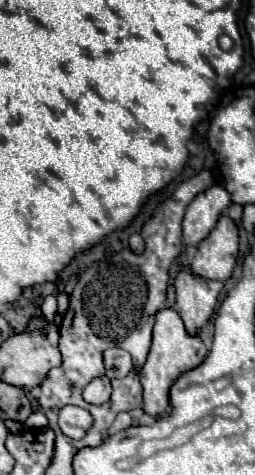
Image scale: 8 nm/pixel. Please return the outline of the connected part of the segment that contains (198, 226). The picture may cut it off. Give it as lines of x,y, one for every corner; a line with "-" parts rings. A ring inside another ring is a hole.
213,185
199,193
187,207
183,219
183,241
185,245
197,247
217,225
217,219
231,207
231,195
221,185

